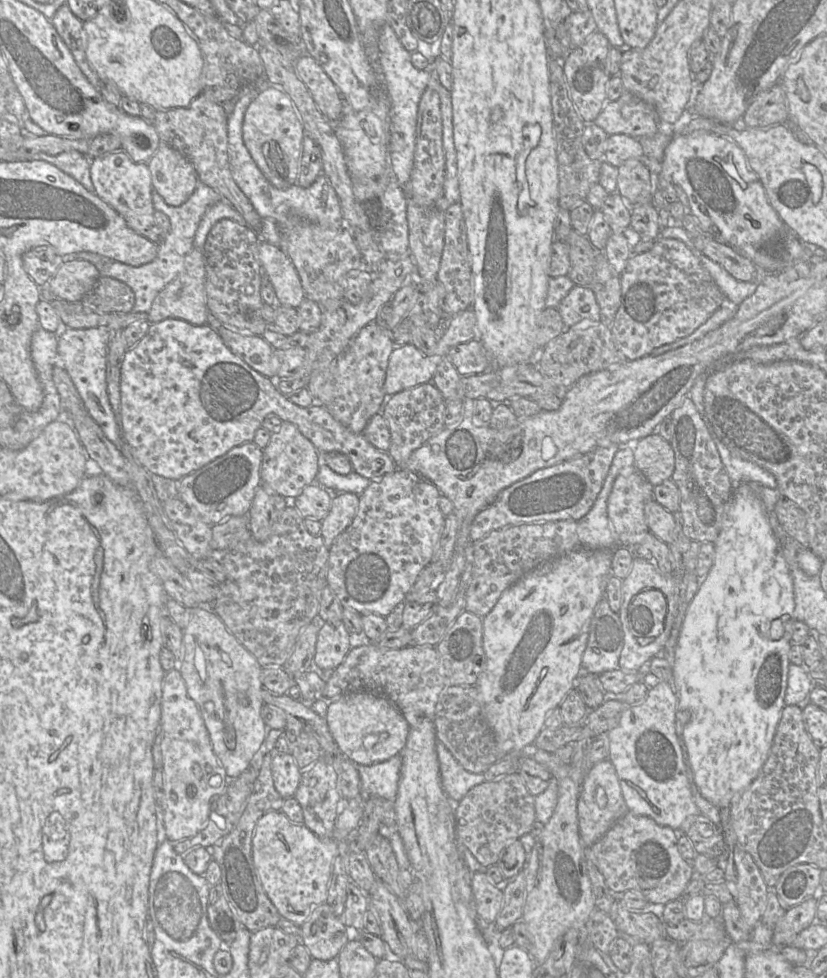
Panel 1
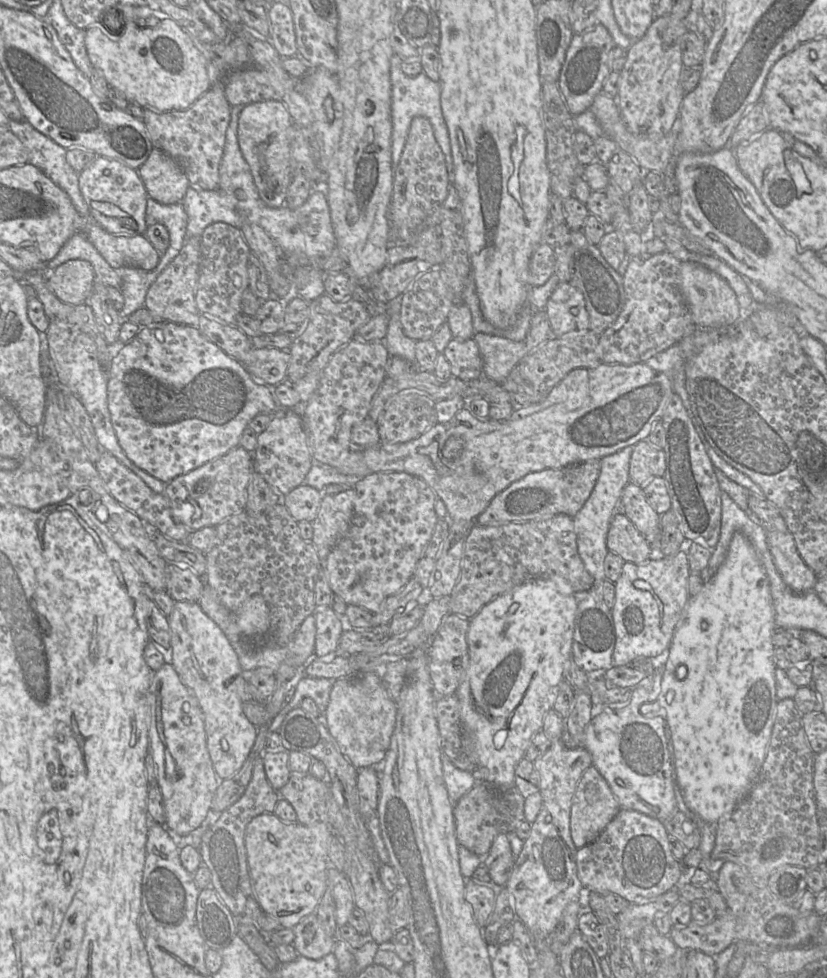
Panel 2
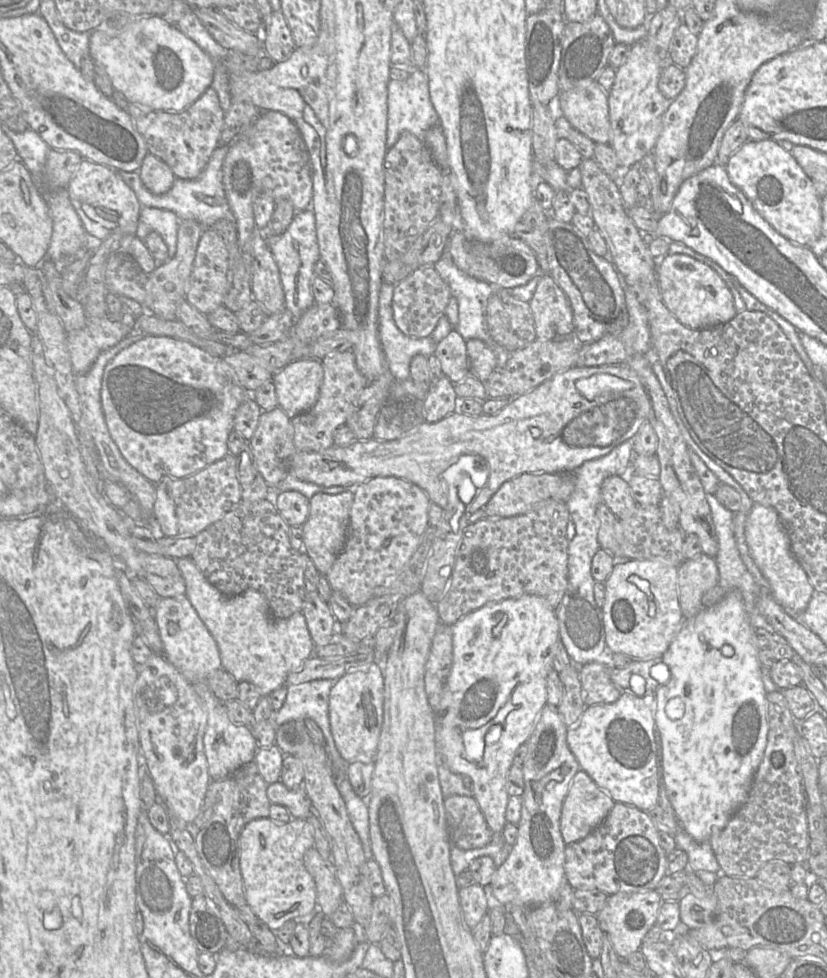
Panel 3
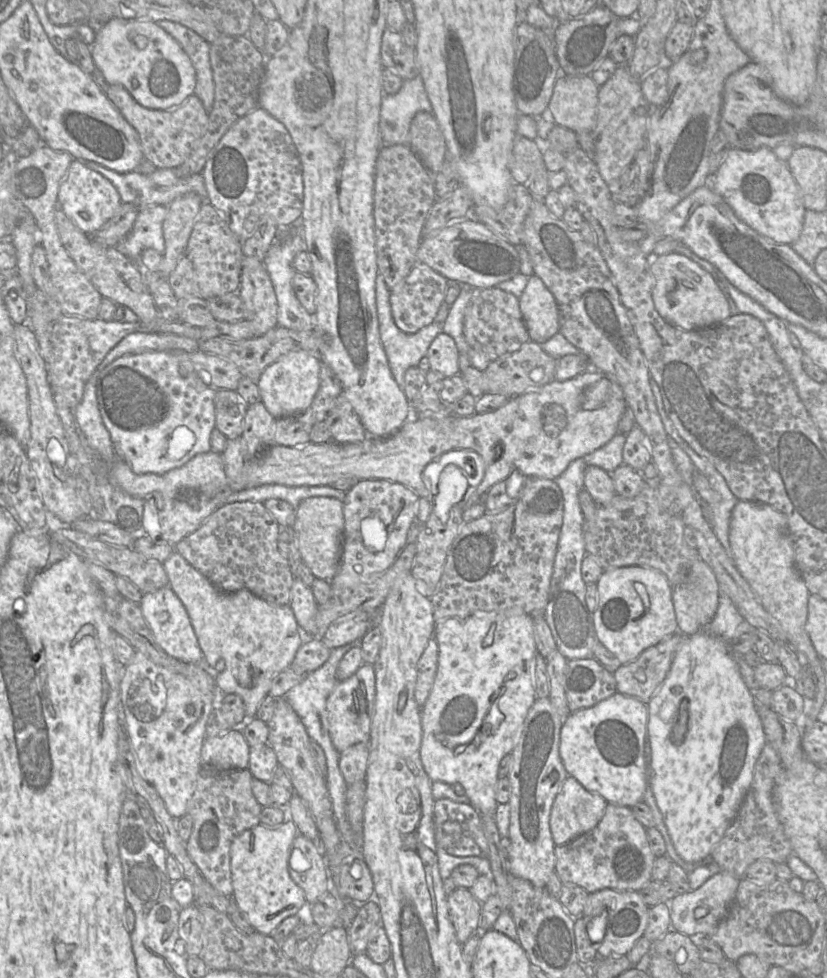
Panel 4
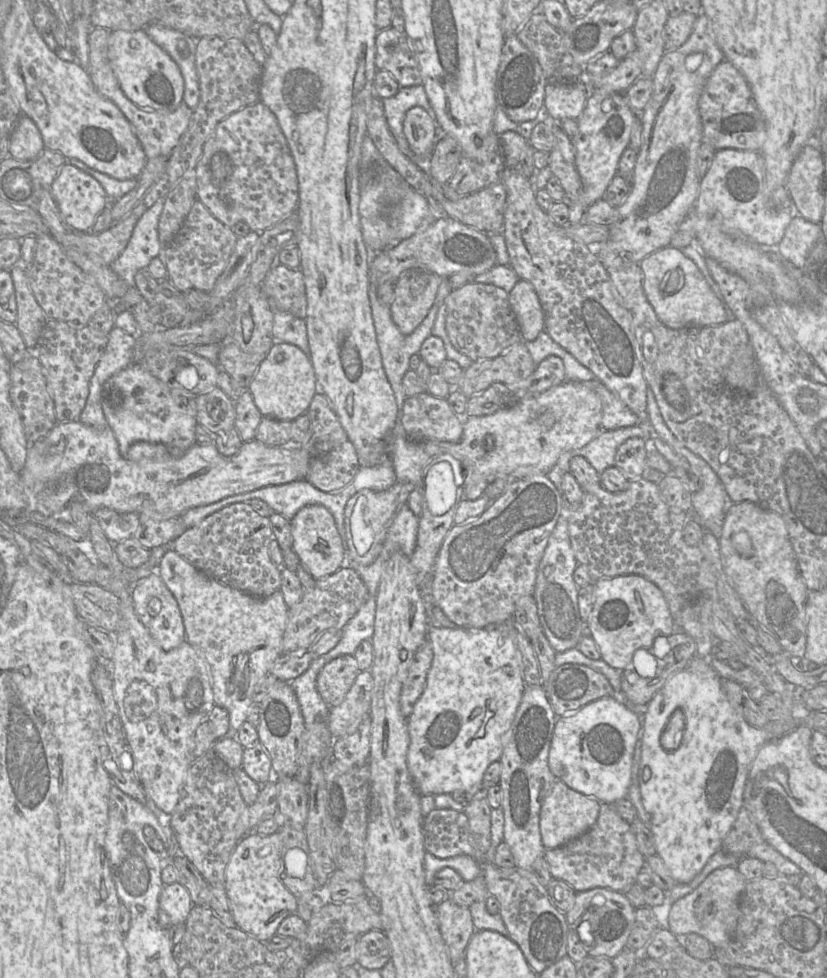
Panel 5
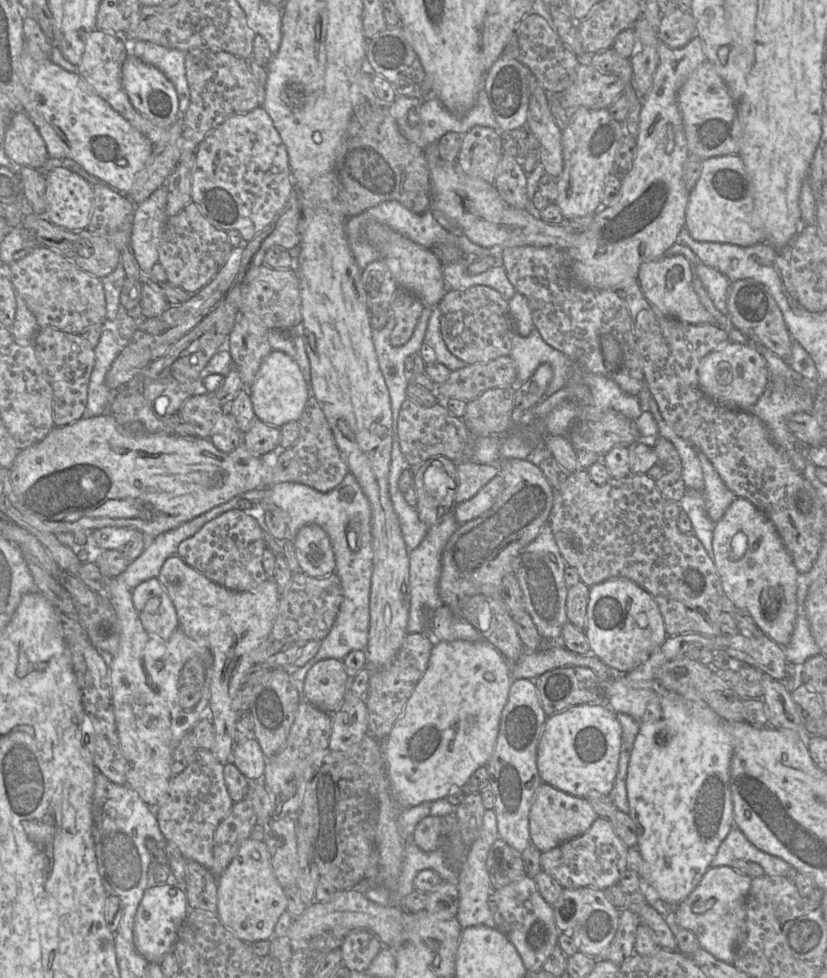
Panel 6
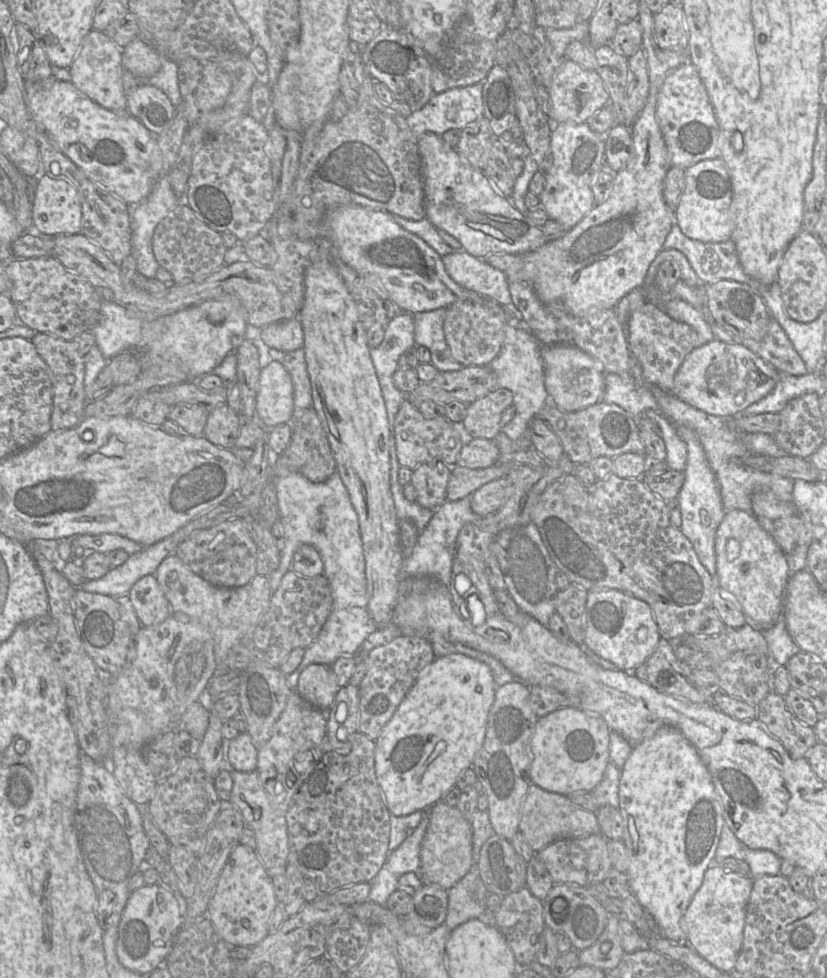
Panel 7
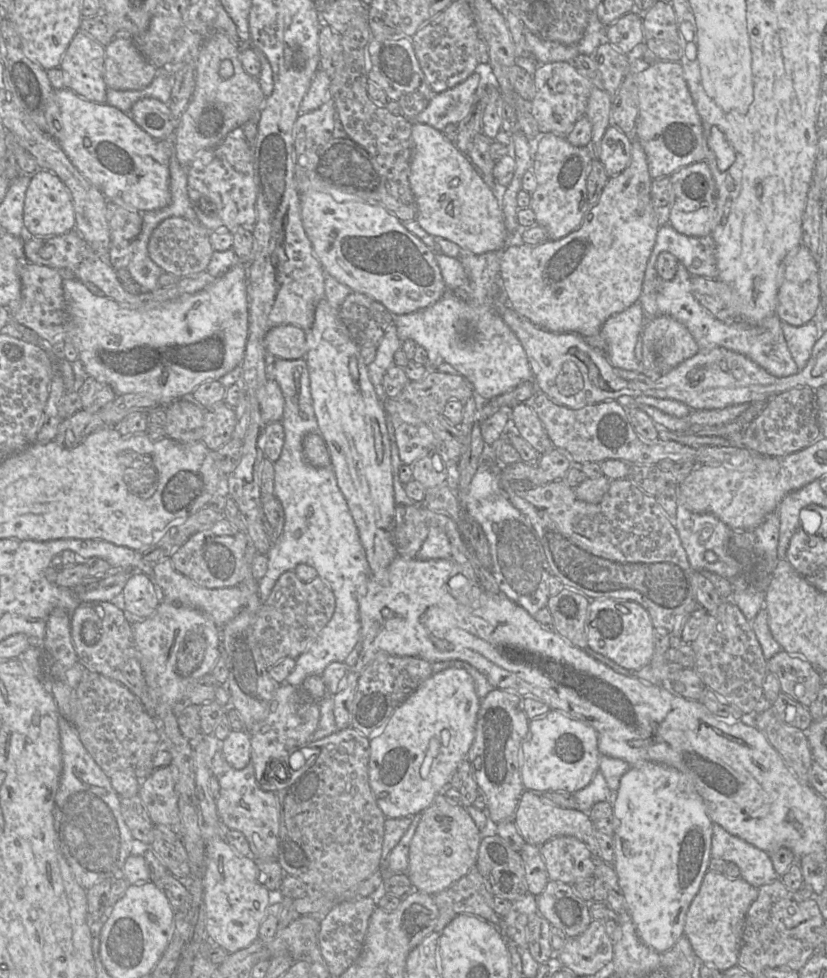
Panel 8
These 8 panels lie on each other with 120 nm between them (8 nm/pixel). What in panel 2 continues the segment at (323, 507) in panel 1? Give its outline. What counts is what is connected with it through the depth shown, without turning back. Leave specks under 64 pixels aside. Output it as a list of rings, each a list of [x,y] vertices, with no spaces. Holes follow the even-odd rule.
[[[301,484],[282,497],[291,516],[297,521],[313,522],[321,505],[323,493],[309,485]]]

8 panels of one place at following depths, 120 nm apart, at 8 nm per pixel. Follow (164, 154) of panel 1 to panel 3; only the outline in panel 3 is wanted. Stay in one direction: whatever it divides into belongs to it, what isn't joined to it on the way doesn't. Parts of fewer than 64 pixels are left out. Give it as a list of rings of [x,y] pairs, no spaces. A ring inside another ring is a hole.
[[[151,153],[144,158],[138,173],[145,187],[156,195],[167,193],[176,179],[170,167]]]

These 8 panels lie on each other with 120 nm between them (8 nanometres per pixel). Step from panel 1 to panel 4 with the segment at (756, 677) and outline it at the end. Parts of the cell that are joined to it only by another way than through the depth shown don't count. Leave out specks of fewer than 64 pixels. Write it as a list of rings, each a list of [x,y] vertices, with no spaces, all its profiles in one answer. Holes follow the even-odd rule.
[[[705,632],[686,637],[676,651],[671,668],[656,693],[647,703],[647,733],[651,746],[651,764],[648,772],[650,786],[656,804],[663,816],[672,844],[677,854],[688,863],[698,863],[711,856],[713,848],[723,838],[735,819],[744,797],[751,786],[756,762],[767,743],[763,725],[756,710],[753,692],[746,686],[738,668],[737,659],[731,653],[728,642]]]

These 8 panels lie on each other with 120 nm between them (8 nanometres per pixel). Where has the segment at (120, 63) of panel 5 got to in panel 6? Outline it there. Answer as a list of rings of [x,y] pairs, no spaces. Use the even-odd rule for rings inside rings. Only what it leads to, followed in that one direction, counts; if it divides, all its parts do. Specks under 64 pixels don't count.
[[[127,55],[121,71],[122,86],[132,106],[156,125],[169,128],[180,115],[179,99],[174,85],[156,67]]]

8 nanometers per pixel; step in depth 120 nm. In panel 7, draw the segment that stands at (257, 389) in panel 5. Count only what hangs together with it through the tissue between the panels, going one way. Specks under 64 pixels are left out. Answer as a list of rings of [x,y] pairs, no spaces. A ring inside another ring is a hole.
[[[278,361],[262,368],[256,396],[255,417],[266,429],[293,419],[293,383],[290,374]]]

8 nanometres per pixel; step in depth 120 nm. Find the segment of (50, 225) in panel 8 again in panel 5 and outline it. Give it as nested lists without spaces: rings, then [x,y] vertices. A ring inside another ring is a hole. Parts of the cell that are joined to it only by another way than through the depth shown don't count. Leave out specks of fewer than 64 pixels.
[[[71,163],[64,164],[50,186],[63,221],[73,231],[91,231],[97,216],[108,205],[109,198],[101,184],[90,174]]]

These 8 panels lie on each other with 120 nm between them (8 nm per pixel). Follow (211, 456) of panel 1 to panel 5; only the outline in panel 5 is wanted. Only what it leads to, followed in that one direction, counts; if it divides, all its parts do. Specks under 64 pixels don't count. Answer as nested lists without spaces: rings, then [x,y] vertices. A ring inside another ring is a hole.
[[[142,363],[129,365],[104,383],[101,397],[102,409],[107,424],[117,439],[123,457],[126,456],[130,446],[139,441],[164,444],[174,456],[180,456],[197,443],[195,437],[195,429],[198,425],[196,398],[173,395],[171,391],[172,389],[168,385],[155,378]]]

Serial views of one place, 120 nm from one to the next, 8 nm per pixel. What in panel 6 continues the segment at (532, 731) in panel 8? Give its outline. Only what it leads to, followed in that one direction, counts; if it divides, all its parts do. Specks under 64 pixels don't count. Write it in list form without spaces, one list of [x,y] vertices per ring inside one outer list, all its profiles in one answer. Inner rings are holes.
[[[604,702],[576,705],[547,717],[536,760],[542,782],[577,797],[591,791],[608,795],[617,774],[621,734],[616,714]]]

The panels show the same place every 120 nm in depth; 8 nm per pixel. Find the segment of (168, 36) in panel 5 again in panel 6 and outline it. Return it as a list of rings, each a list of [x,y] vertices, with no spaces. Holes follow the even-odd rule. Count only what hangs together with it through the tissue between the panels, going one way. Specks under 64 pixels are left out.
[[[124,34],[117,36],[124,40],[127,55],[135,56],[144,63],[156,67],[171,81],[178,95],[179,111],[185,113],[190,104],[185,68],[186,52],[150,41],[127,39]]]

